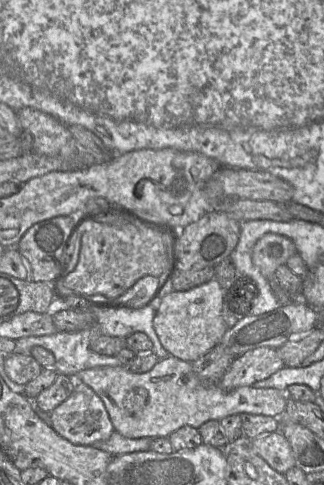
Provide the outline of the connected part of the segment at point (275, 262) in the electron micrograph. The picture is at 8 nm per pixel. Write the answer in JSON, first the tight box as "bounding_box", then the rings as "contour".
{"bounding_box":[252,233,297,305],"contour":[[[267,233],[253,247],[252,261],[262,275],[269,280],[271,288],[281,305],[293,302],[291,295],[284,290],[275,277],[276,269],[286,264],[289,257],[297,253],[294,242],[283,235]]]}

